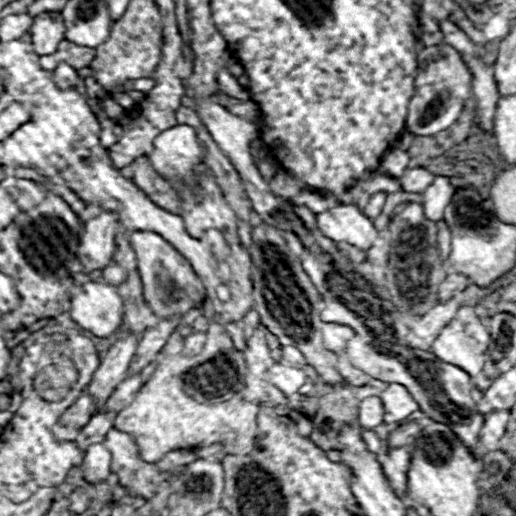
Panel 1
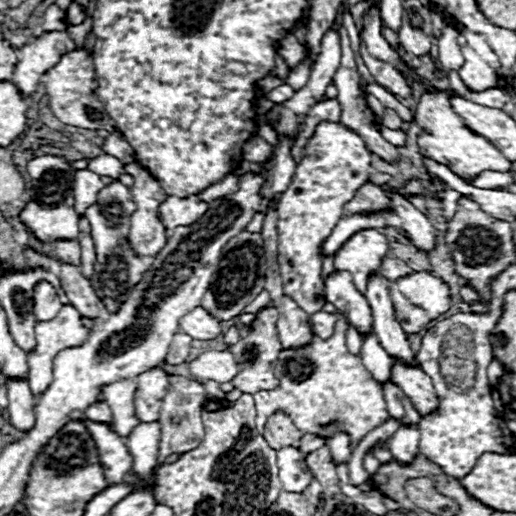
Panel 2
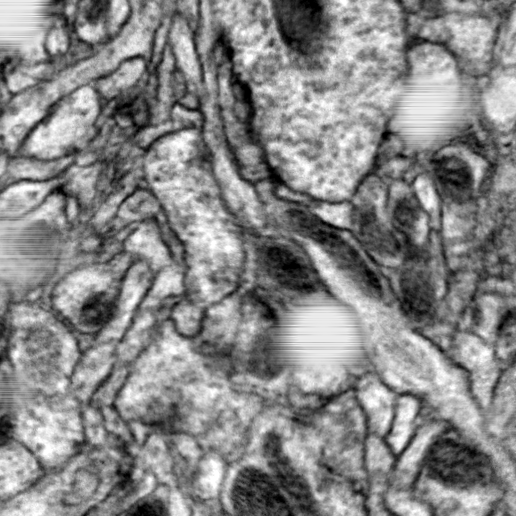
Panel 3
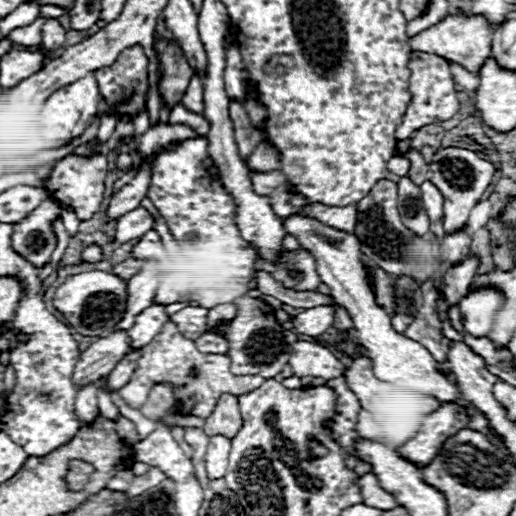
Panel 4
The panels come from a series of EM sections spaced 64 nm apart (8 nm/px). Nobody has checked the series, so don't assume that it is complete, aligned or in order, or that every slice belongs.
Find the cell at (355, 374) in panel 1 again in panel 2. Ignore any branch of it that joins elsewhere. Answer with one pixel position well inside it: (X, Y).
(177, 351)

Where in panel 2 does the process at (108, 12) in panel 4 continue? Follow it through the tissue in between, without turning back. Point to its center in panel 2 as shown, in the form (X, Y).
(391, 8)

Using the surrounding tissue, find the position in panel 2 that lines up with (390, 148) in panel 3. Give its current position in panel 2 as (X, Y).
(118, 146)

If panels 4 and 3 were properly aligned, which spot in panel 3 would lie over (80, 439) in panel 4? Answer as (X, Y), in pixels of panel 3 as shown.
(87, 444)

